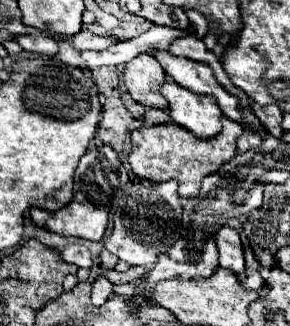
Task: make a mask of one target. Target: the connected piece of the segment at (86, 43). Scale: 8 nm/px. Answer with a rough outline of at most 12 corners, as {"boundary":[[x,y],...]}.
{"boundary":[[82,30],[70,40],[78,50],[104,50],[120,42]]}

